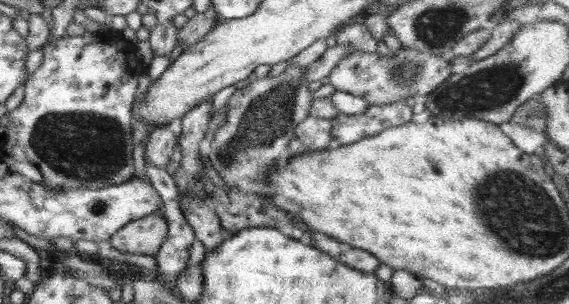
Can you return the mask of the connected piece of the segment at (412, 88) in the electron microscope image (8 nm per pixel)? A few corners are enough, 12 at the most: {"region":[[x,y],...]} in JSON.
{"region":[[353,50],[328,76],[369,105],[427,95],[449,56]]}

